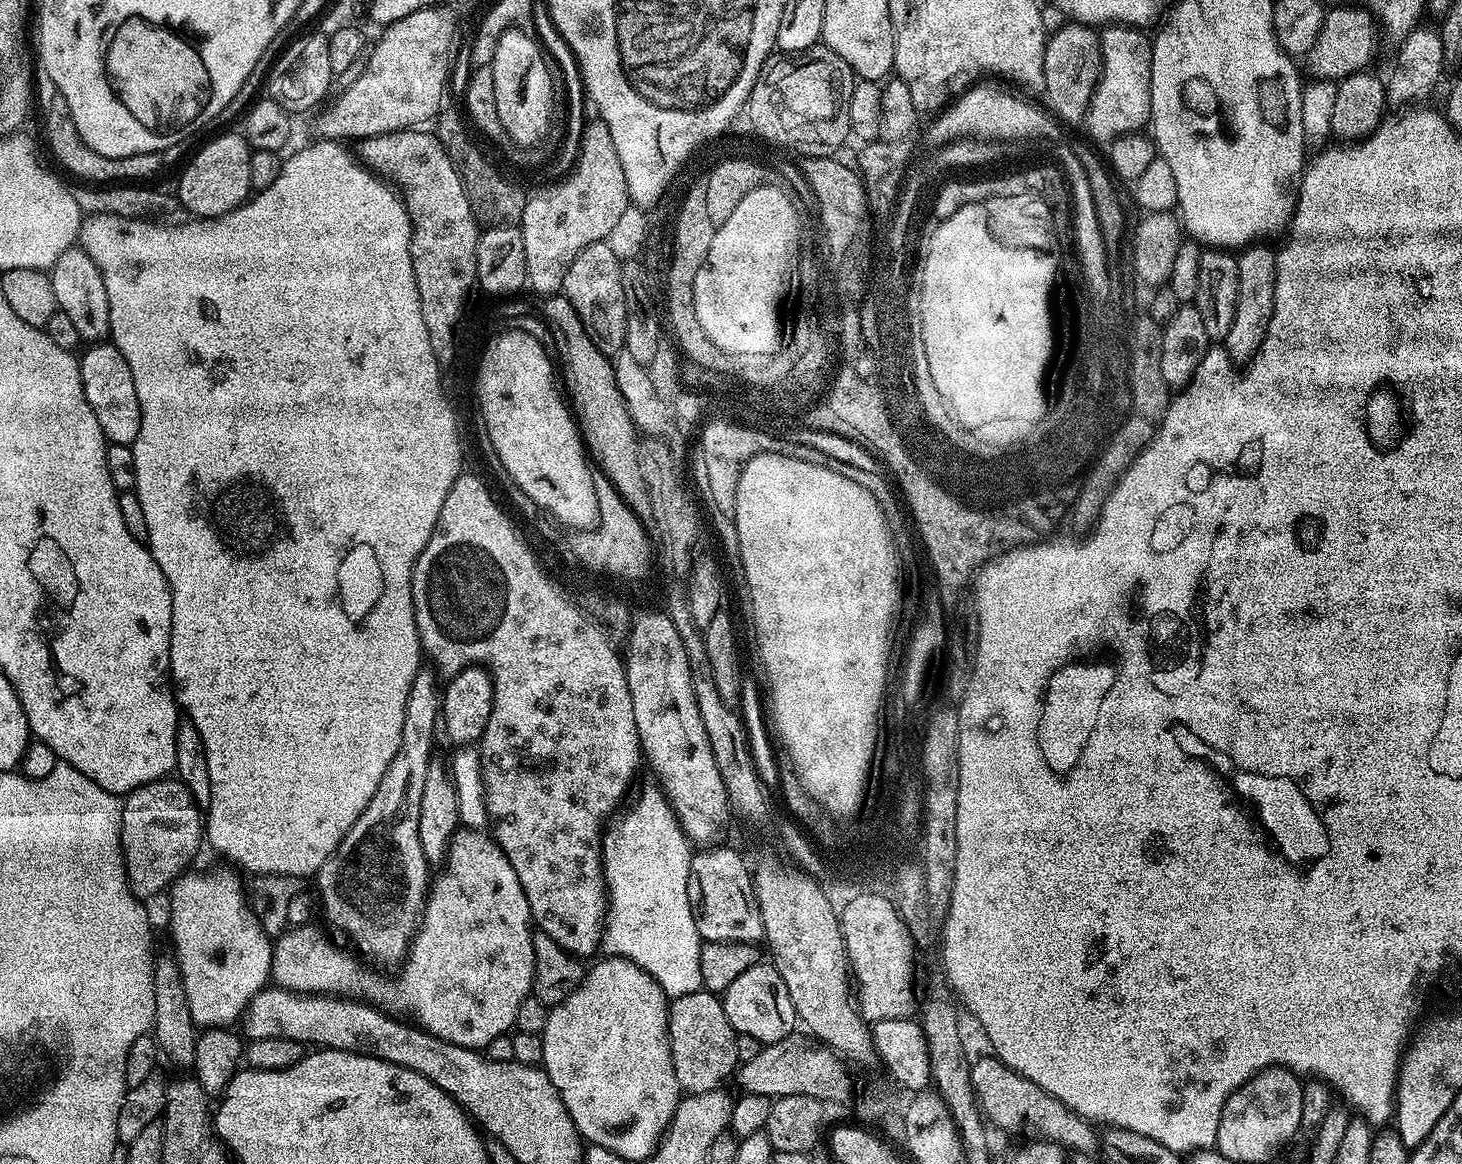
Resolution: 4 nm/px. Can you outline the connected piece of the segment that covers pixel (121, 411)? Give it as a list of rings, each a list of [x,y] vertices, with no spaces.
[[[96,342],[91,345],[92,348],[85,356],[79,357],[80,373],[82,374],[82,390],[86,390],[86,402],[90,402],[90,410],[94,410],[94,418],[98,418],[98,426],[102,426],[102,434],[109,444],[126,444],[132,445],[138,438],[138,430],[140,429],[140,407],[138,406],[138,390],[134,390],[134,378],[130,374],[130,366],[126,366],[126,358],[120,356],[120,351],[116,349],[115,344],[111,342]]]

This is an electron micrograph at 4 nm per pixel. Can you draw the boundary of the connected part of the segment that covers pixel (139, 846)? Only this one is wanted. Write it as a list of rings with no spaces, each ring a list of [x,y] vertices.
[[[165,778],[143,784],[123,797],[122,843],[124,865],[132,893],[141,898],[156,896],[185,872],[200,852],[206,824],[200,821],[201,805],[178,778]]]

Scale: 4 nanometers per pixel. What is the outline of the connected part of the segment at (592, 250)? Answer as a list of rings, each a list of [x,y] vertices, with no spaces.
[[[608,243],[591,244],[586,246],[586,250],[582,250],[582,254],[578,254],[578,258],[574,258],[574,262],[570,262],[562,289],[570,306],[578,310],[578,318],[582,318],[582,326],[590,342],[594,342],[594,346],[598,346],[598,350],[602,350],[602,354],[610,358],[619,356],[624,351],[626,342],[628,307],[624,293],[624,273],[622,262],[614,254],[614,250],[610,250]]]

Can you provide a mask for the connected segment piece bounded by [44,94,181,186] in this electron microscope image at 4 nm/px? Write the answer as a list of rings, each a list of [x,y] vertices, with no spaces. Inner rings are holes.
[[[53,95],[53,100],[48,104],[48,113],[44,116],[44,136],[48,139],[48,148],[52,156],[72,176],[77,176],[77,181],[91,182],[96,186],[108,186],[113,182],[148,182],[151,176],[156,176],[169,164],[176,166],[181,159],[176,157],[175,146],[163,148],[160,152],[147,152],[134,154],[126,158],[106,158],[106,154],[98,154],[98,150],[90,150],[86,142],[78,134],[78,126],[74,126],[74,118],[70,118],[70,110],[66,106],[66,98]]]

